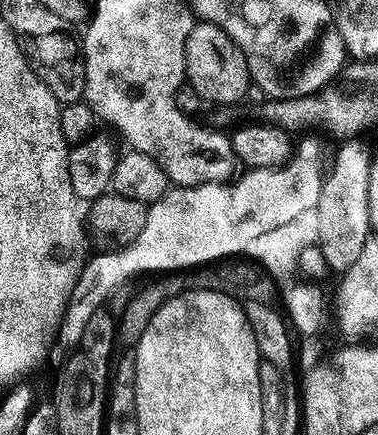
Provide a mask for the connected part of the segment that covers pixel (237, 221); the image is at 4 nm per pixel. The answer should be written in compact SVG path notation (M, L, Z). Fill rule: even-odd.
M316 136L305 138L308 139L295 147L284 166L245 169L245 174L241 173L235 179L236 186L225 182L172 186L158 201L151 203L146 225L138 236L134 236L131 244L119 250L93 253L85 261L60 321L59 341L76 348L86 329L86 320L90 320L90 316L107 303L104 301L111 296L112 290L130 281L135 274L144 274L147 270L175 272L243 255L248 245L262 232L279 228L294 216L315 207L325 179L325 175L320 174L321 139Z

